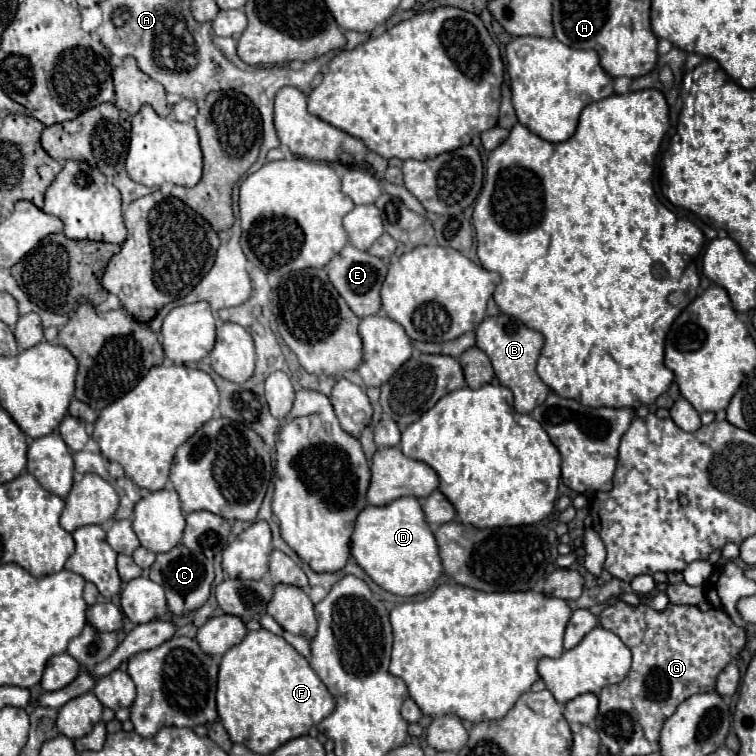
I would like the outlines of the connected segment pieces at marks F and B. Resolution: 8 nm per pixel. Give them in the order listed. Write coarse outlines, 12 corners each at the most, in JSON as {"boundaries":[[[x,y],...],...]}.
{"boundaries":[[[266,629],[220,661],[218,715],[270,755],[336,703]],[[498,313],[476,327],[476,347],[514,409],[530,413],[550,393],[536,373],[544,337]]]}

